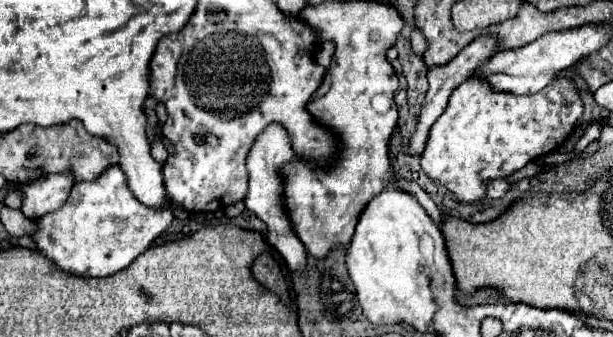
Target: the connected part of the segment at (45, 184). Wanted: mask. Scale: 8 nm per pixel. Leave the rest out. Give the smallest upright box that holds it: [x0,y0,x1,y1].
[22,174,74,220]

